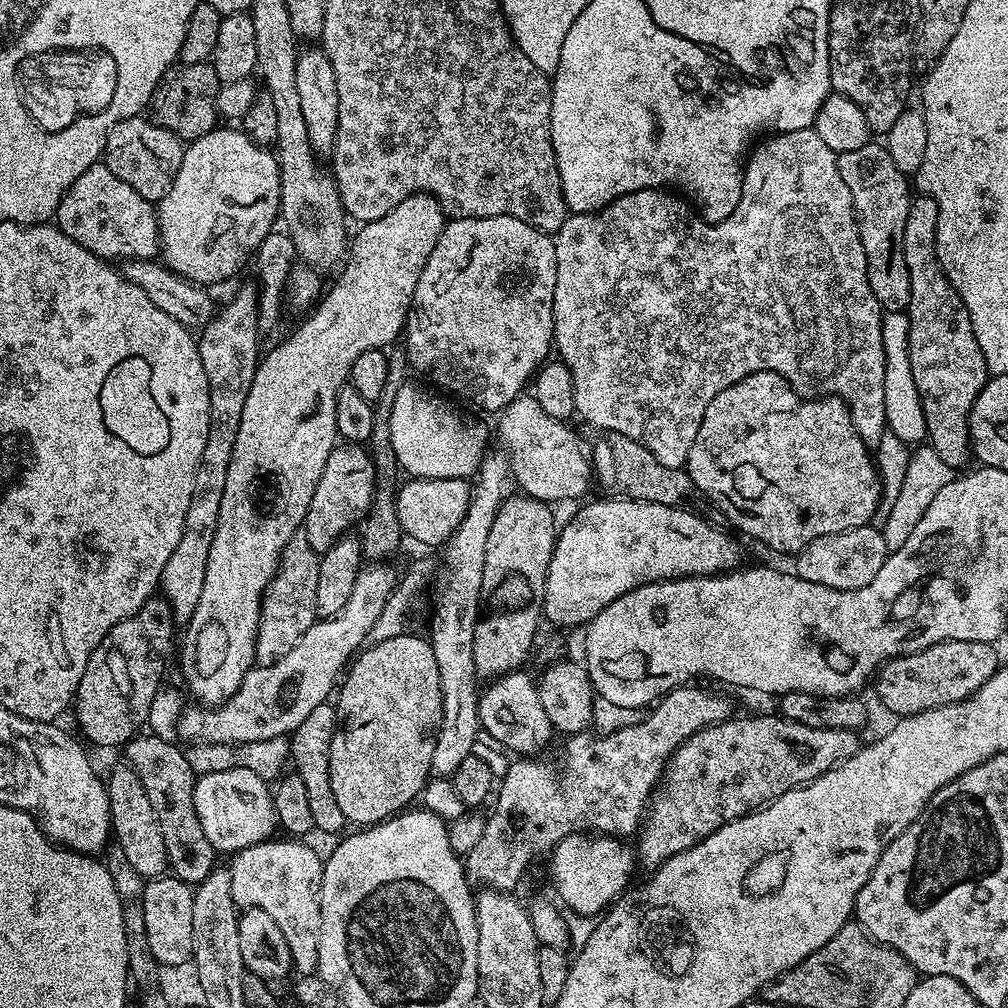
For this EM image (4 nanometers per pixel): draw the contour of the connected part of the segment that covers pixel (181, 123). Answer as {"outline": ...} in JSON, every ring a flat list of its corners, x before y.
{"outline":[[208,62,203,64,177,63,168,68,166,74,158,82,150,101,152,123,170,130,185,142,198,139,202,134,217,127,216,95,220,85,221,82,216,76,216,71]]}

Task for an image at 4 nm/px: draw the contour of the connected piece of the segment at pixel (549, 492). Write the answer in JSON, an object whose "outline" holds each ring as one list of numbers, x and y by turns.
{"outline":[[531,394,516,396,499,413,500,421,496,424,496,432,500,435,503,451,508,454,510,465,510,476,521,493,526,496,533,496,545,502,552,500,576,500,588,492,588,487,593,487,594,473,589,453,580,445,576,432,565,421,558,418,550,418,546,410,537,402,536,397]]}

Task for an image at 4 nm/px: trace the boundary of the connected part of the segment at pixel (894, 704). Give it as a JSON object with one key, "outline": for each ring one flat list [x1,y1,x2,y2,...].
{"outline":[[947,640,921,652,896,656,880,665,874,677,876,696,893,712,903,718,953,704,974,693,994,675,998,667,996,652,989,642]]}

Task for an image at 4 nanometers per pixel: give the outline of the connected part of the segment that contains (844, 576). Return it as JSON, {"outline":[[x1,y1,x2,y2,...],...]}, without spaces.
{"outline":[[863,524,854,530,842,530,838,534,814,538,810,546,795,553,794,572,806,582,818,582,818,586,830,586,834,590,858,590,878,575,888,553,881,529,872,524]]}

